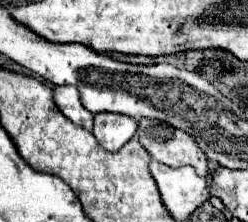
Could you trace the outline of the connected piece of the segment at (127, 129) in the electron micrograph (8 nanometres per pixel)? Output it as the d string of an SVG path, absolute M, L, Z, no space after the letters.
M97 113L93 135L107 151L119 151L137 131L137 121L117 113Z

